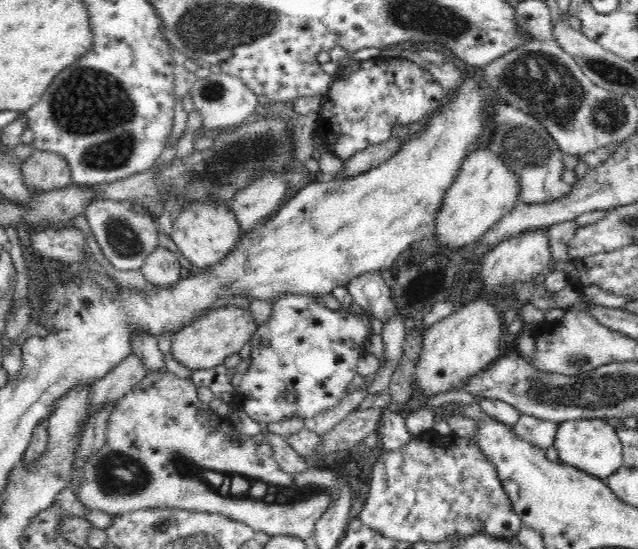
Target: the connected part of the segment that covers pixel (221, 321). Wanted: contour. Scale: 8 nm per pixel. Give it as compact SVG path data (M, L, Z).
M252 306L247 309L221 307L206 312L193 324L176 331L172 339L172 357L190 370L214 368L223 364L229 356L238 353L249 342L258 328L252 318Z

